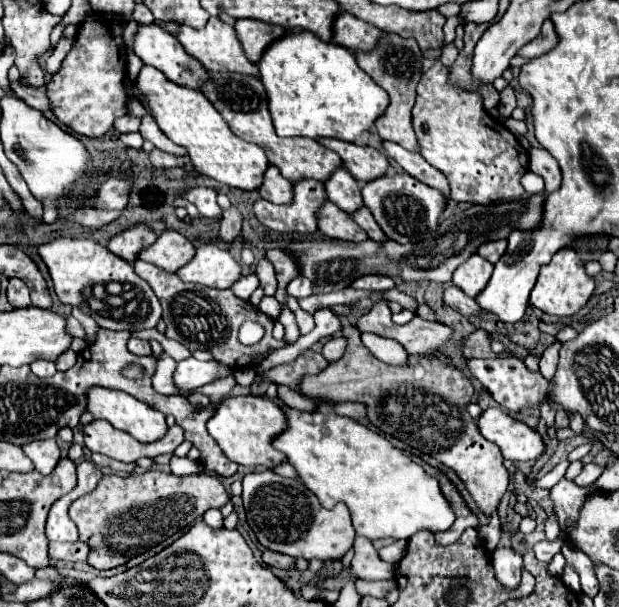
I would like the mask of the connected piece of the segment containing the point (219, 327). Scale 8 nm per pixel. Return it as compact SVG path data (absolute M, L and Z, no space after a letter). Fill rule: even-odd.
M140 259L134 263L134 271L152 287L152 291L160 299L162 319L166 323L164 335L168 339L182 343L190 351L196 351L196 349L210 351L216 361L222 361L222 365L228 365L230 369L244 369L252 365L252 359L256 355L284 347L284 341L276 341L272 337L274 321L266 317L264 313L260 313L256 307L252 307L250 303L238 299L230 289L222 291L222 289L212 289L212 287L204 287L196 283L184 283L178 275L168 273L152 263L144 263ZM246 319L258 321L266 329L264 339L250 347L238 341L238 329Z

